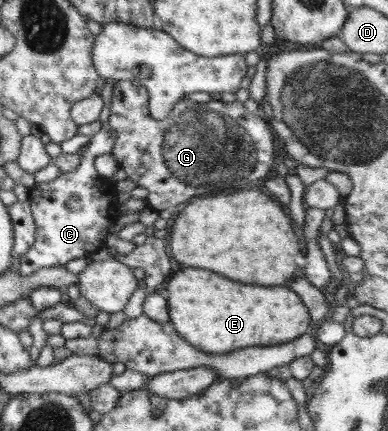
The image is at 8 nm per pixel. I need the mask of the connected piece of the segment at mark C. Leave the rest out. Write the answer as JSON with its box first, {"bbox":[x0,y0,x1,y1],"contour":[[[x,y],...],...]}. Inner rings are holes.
{"bbox":[18,126,119,275],"contour":[[[104,126],[103,129],[94,133],[89,143],[79,151],[81,163],[79,163],[77,169],[61,172],[61,175],[49,181],[49,183],[35,183],[30,188],[27,201],[30,203],[34,225],[36,226],[36,234],[33,245],[27,251],[27,254],[21,257],[18,270],[21,275],[32,274],[43,267],[64,267],[71,260],[88,258],[91,254],[106,247],[106,237],[110,234],[108,227],[111,225],[111,222],[119,217],[118,193],[115,183],[99,175],[96,163],[100,155],[112,153],[115,141],[116,138],[108,131],[108,127]],[[72,195],[77,196],[77,199],[71,199]]]}

